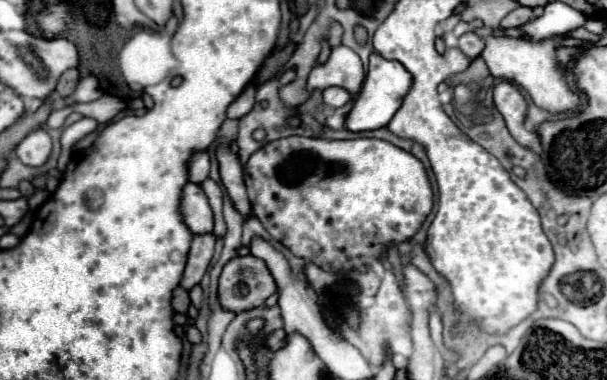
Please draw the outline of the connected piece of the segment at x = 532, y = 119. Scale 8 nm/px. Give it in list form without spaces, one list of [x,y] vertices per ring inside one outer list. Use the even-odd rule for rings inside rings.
[[[528,99],[528,105],[530,105],[528,117],[526,117],[526,119],[528,119],[528,127],[532,127],[532,125],[538,127],[538,123],[544,123],[544,121],[556,117],[556,115],[552,115],[552,113],[548,113],[548,111],[544,111],[544,109],[540,109],[540,107],[536,107],[530,99]]]

